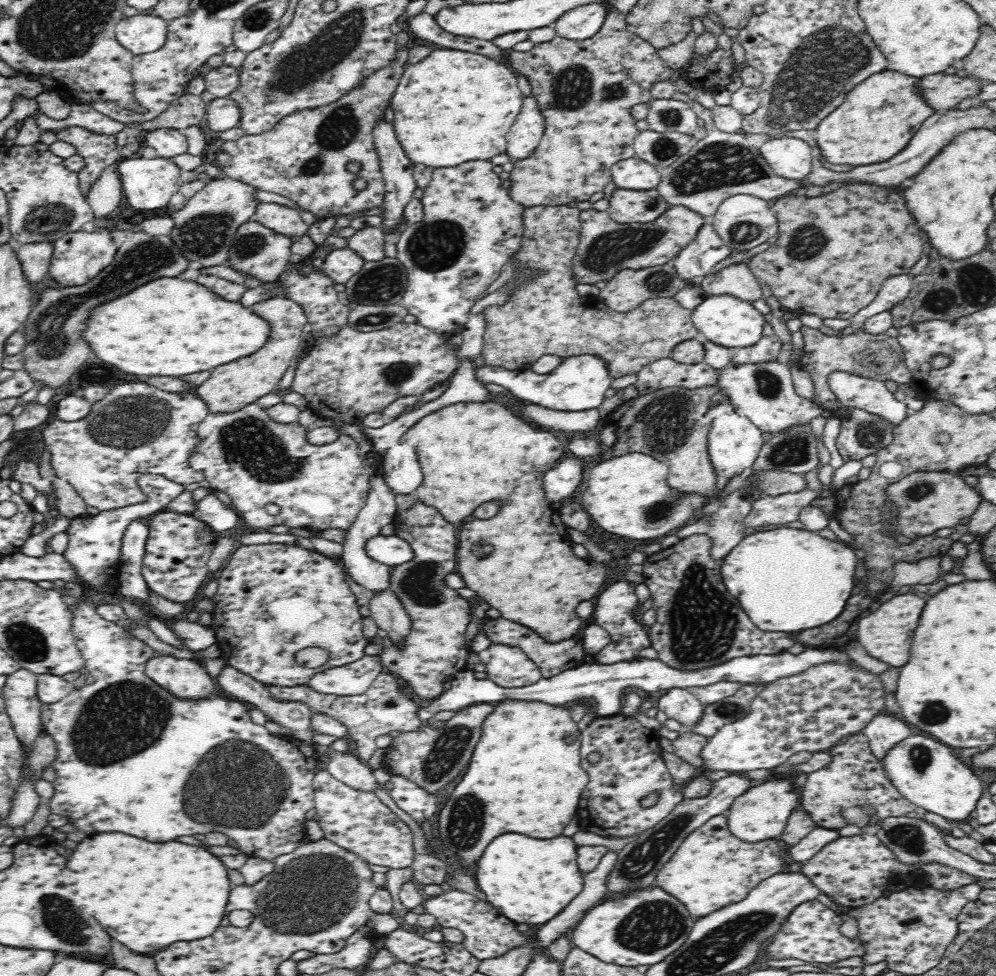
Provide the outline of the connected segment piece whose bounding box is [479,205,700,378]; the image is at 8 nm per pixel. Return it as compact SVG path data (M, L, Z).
M576 206L530 207L525 209L523 215L524 234L520 250L511 256L516 266L509 281L515 279L517 272L528 268L530 278L516 283L502 304L486 306L479 313L485 320L481 357L486 366L516 370L527 368L542 356L550 354L563 359L590 353L600 355L606 361L612 378L618 378L632 372L637 373L652 361L670 357L678 343L700 338L700 332L691 319L691 310L682 307L674 297L648 299L628 312L616 312L608 307L604 300L581 296L578 293L576 286L579 282L574 277L574 256L581 240L581 222L580 211Z

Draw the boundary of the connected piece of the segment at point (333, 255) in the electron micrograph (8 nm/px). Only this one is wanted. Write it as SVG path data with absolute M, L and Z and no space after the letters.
M350 247L334 249L325 259L323 269L335 283L346 283L354 274L358 274L365 260Z

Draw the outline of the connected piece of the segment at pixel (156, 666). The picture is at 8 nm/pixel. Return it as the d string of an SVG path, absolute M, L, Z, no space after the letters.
M156 652L145 664L145 674L172 695L197 699L214 693L216 682L199 659Z

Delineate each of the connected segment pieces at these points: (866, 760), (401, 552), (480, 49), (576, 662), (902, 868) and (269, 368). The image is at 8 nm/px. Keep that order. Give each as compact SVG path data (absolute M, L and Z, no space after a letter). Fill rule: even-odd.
M861 732L848 735L826 751L831 756L830 762L824 768L807 773L806 783L799 789L800 808L810 813L811 819L816 821L819 827L835 830L835 828L848 824L848 820L836 820L835 818L844 818L842 812L848 806L858 806L858 804L860 806L872 804L872 808L876 808L876 812L882 813L883 817L890 814L921 818L943 830L950 830L955 825L953 821L913 805L900 795L887 777L881 760L872 753L868 737Z
M372 536L364 543L366 554L390 568L413 559L412 547L398 536Z
M426 11L409 16L405 20L407 30L416 42L440 45L444 49L460 50L474 55L486 56L496 62L506 62L507 52L496 47L491 41L454 36L442 30L434 20L432 14Z
M506 617L486 618L478 623L480 631L483 632L492 643L514 645L522 648L530 660L534 661L542 672L542 677L550 678L566 672L568 670L579 668L585 664L587 652L584 650L584 641L582 632L572 635L570 638L556 642L548 641L534 631L534 629L524 626L516 621L509 621Z
M874 833L838 835L804 863L802 872L813 879L814 885L818 886L822 893L836 901L841 910L862 908L875 902L882 897L884 890L891 889L893 885L923 886L940 892L952 892L979 881L976 876L938 861L904 863Z
M273 295L252 304L251 309L256 316L267 322L269 335L257 351L232 360L230 364L218 366L207 380L197 386L197 396L209 405L211 412L234 412L246 404L256 402L264 394L274 392L298 348L302 346L302 328L306 326L307 316L296 302Z

